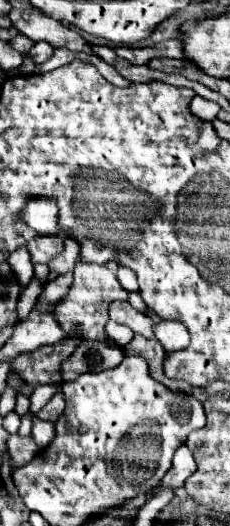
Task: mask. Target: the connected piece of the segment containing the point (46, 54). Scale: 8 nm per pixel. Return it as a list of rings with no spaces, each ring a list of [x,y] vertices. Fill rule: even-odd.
[[[39,41],[39,43],[35,43],[35,45],[33,45],[33,49],[29,51],[29,57],[33,59],[33,63],[35,63],[35,65],[41,65],[43,61],[47,61],[47,59],[51,57],[51,51],[53,51],[53,47],[51,47],[49,43]]]

